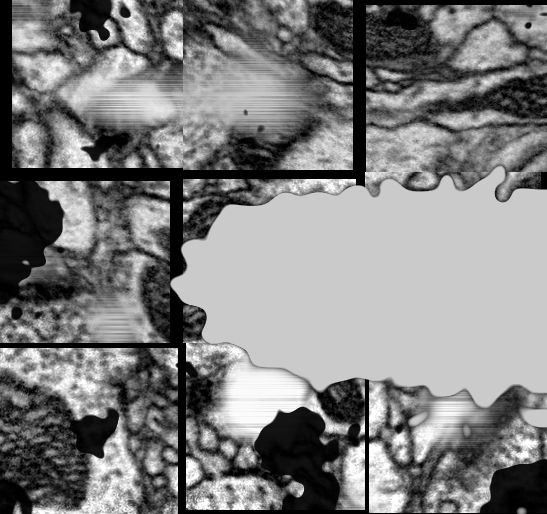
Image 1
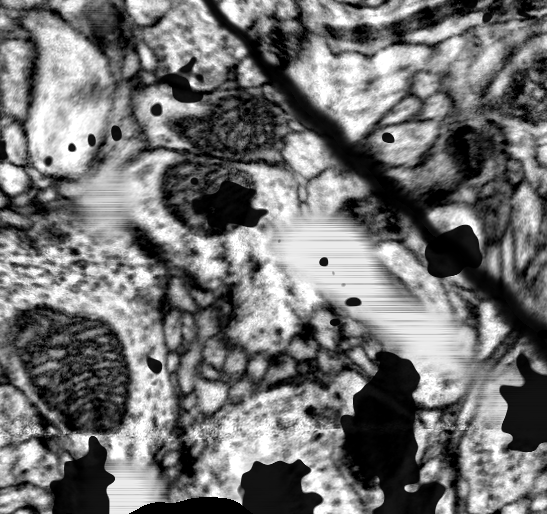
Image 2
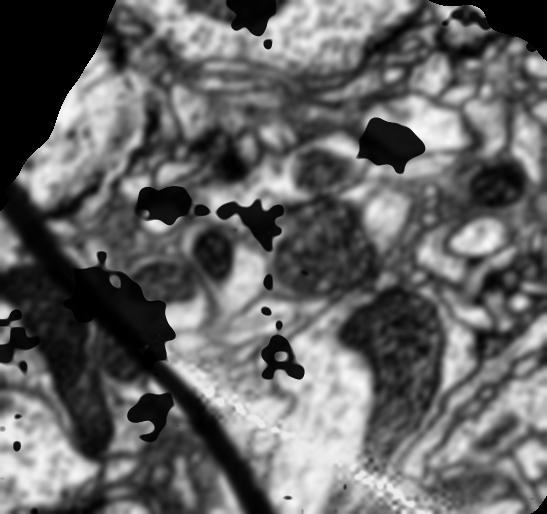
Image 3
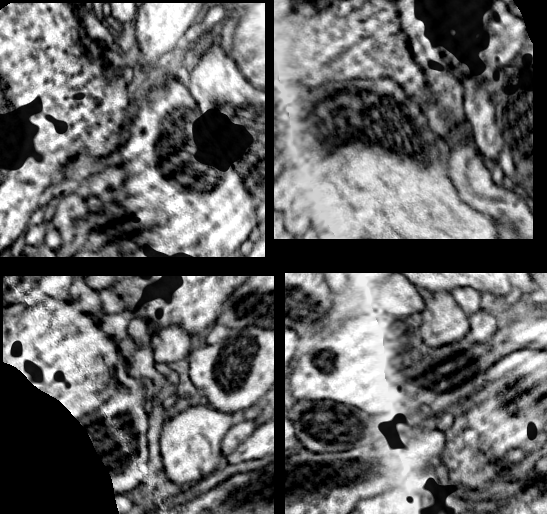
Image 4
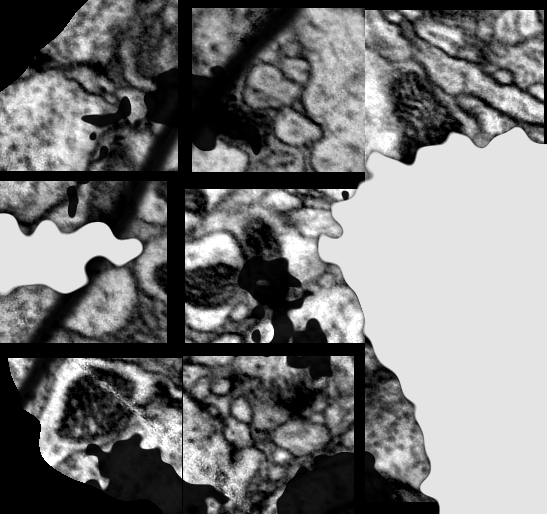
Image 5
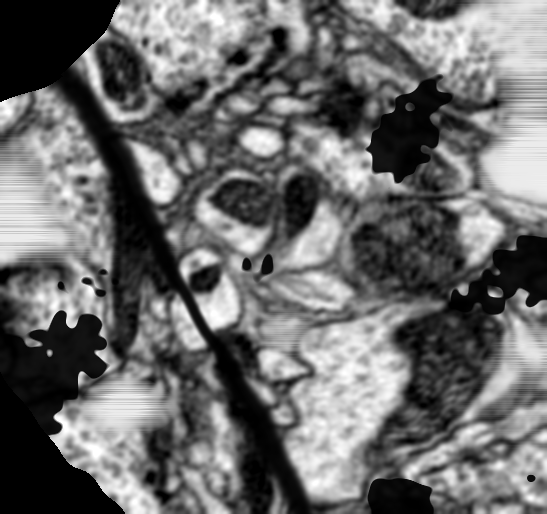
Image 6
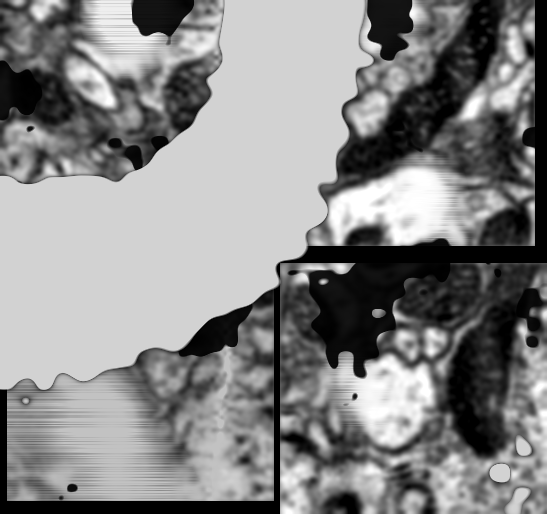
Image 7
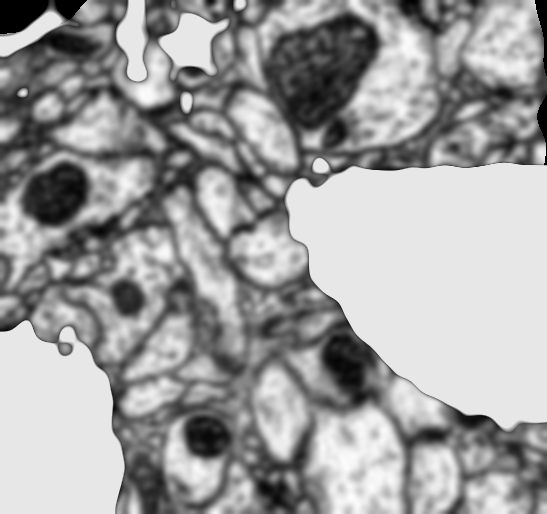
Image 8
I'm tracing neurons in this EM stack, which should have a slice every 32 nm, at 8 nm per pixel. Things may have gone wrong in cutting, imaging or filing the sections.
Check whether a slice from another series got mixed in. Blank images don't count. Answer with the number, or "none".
8

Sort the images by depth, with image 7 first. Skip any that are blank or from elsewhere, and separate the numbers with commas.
7, 3, 6, 5, 4, 1, 2

